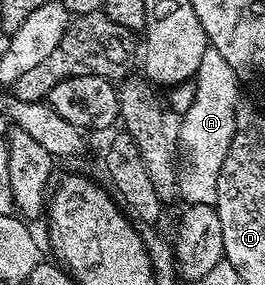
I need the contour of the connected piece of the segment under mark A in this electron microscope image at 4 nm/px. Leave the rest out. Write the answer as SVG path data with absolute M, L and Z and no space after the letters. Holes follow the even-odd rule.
M208 45L195 73L196 95L192 107L181 118L182 127L178 134L188 155L188 169L179 180L179 194L191 205L213 205L218 202L219 173L224 156L231 146L235 134L235 119L240 104L240 84L238 73L225 62L220 51ZM182 139L182 141L181 141Z

